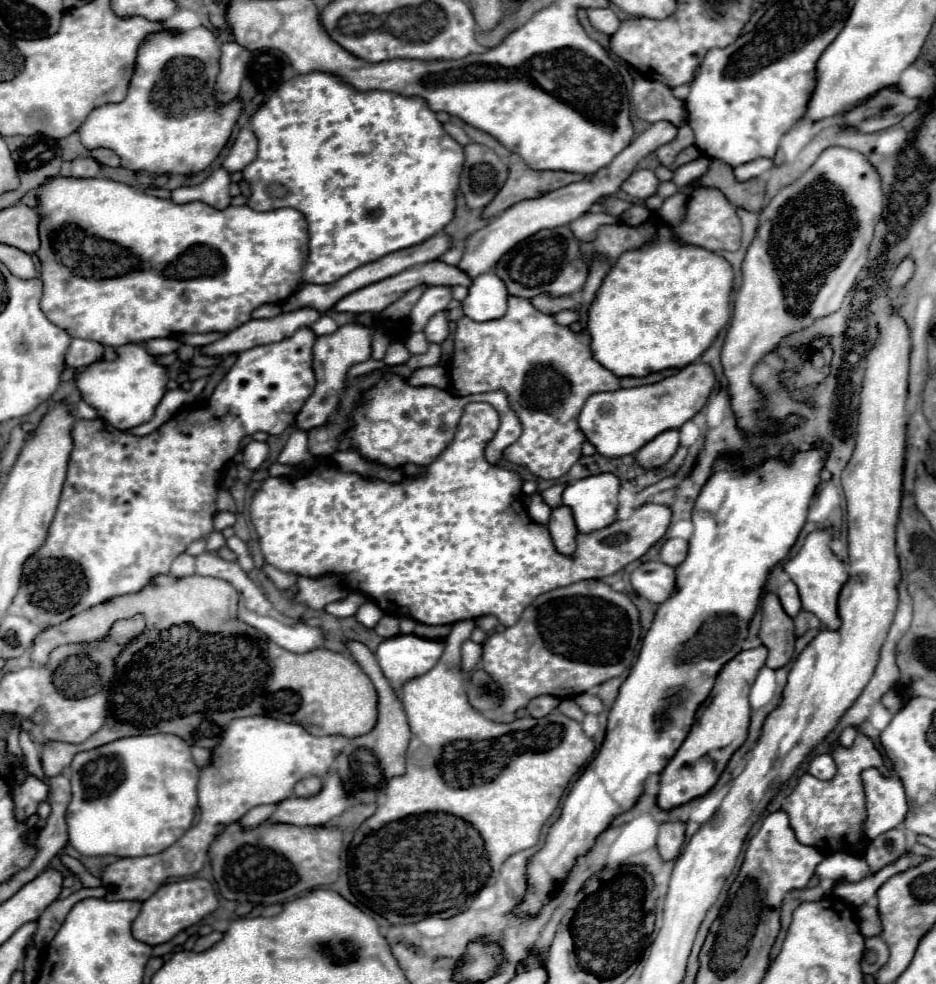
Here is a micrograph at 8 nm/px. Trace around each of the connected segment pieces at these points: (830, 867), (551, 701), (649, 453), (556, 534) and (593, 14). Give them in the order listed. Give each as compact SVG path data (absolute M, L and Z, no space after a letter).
M834 853L828 855L818 867L816 867L816 877L832 881L832 885L838 883L856 883L862 881L868 875L868 865L862 857L858 855L848 855L848 853Z
M542 695L542 697L536 697L528 703L528 715L532 717L546 717L550 711L554 711L556 707L560 705L560 701L556 697L550 697L550 695Z
M664 431L662 435L654 437L646 447L636 451L636 463L644 469L658 469L662 467L678 449L678 431Z
M560 505L560 507L552 509L548 529L550 529L550 535L552 535L552 541L554 541L556 549L564 555L572 555L574 549L576 549L576 539L574 537L578 533L578 529L576 529L570 507Z
M589 8L586 12L590 23L592 23L592 27L594 27L596 31L602 31L602 33L606 33L606 35L612 35L612 33L616 33L616 29L620 27L620 20L611 8Z

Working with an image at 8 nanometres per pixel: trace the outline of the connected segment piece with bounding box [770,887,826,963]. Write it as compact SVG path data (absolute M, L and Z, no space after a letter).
M812 887L812 889L796 889L792 891L788 897L786 897L786 903L782 905L782 915L780 915L780 933L772 945L772 951L770 951L770 963L776 959L776 955L780 953L780 947L782 947L782 941L788 933L788 927L790 927L790 921L792 921L792 911L804 903L804 901L818 901L826 895L826 891L822 887Z

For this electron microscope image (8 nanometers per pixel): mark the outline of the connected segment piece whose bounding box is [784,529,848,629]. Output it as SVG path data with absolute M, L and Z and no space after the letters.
M816 529L812 531L802 549L784 563L784 571L790 575L790 579L796 583L800 599L802 599L802 609L814 613L822 625L826 629L838 629L840 619L838 619L838 611L836 611L836 603L838 603L838 595L842 585L848 579L848 573L844 569L844 563L832 553L830 549L830 541L832 541L832 529Z

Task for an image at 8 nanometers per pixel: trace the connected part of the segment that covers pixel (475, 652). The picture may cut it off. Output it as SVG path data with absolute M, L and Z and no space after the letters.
M464 641L464 645L462 645L462 669L470 671L478 663L480 657L482 657L482 647L476 645L474 641Z

